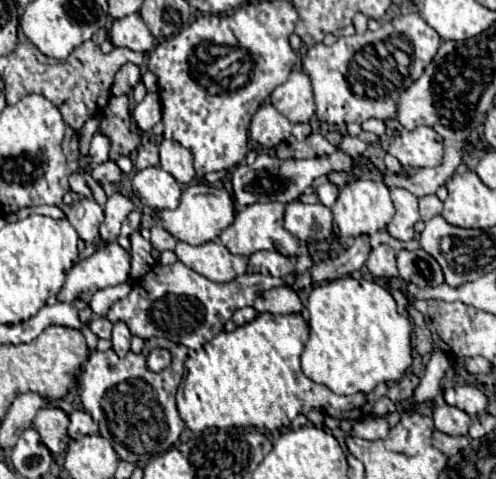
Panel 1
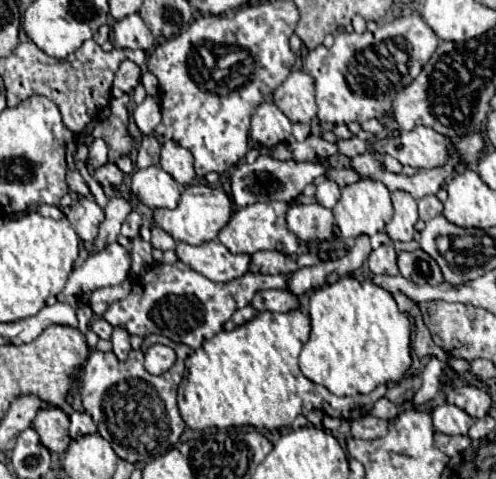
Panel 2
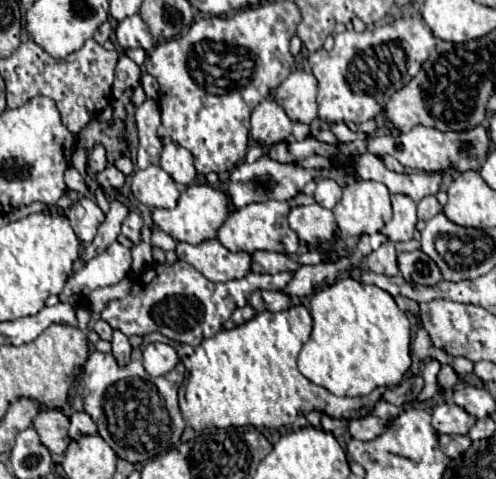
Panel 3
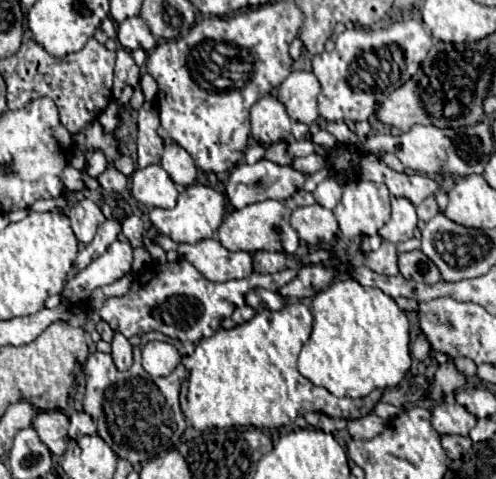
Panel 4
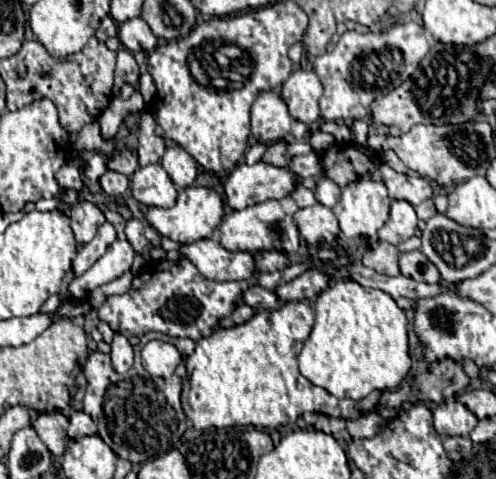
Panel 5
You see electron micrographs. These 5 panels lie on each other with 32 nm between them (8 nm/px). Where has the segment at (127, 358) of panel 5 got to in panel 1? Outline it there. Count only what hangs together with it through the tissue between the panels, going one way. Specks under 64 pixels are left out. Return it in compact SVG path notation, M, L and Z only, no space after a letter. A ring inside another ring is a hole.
M116 322L114 330L112 330L112 348L120 358L124 358L130 352L130 338L132 338L132 334L130 334L128 326L124 322Z

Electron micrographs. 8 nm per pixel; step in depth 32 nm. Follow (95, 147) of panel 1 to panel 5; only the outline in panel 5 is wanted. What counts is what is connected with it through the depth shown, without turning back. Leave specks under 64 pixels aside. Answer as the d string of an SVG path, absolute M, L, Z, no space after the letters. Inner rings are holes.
M94 152L92 158L90 158L90 160L86 162L86 166L84 166L84 174L86 174L92 182L96 182L104 172L106 172L106 160L104 160L104 156L102 156L100 152Z

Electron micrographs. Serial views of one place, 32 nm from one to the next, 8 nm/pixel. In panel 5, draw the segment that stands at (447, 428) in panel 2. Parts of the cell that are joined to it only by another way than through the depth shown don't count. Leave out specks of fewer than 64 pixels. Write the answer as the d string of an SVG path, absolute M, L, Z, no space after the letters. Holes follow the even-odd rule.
M460 402L438 404L434 414L434 428L440 436L468 436L478 418Z

